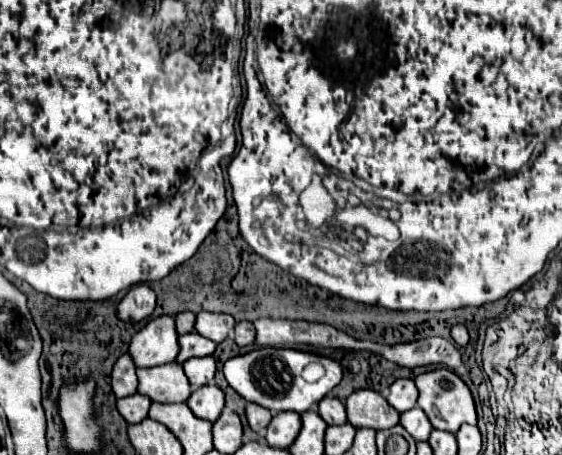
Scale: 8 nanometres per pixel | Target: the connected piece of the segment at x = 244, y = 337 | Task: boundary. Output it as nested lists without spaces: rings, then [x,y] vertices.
[[[239,322],[235,326],[235,342],[237,346],[247,346],[247,344],[253,344],[255,340],[255,328],[251,322]]]

